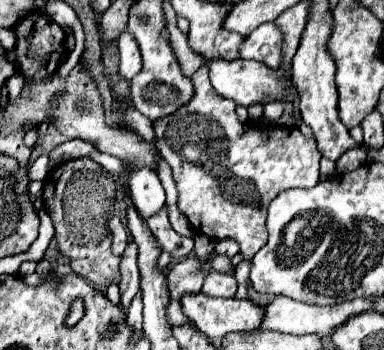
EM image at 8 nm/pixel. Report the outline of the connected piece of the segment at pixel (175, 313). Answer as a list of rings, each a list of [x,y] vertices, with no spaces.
[[[172,300],[170,306],[168,306],[168,324],[176,326],[176,324],[186,324],[186,322],[188,322],[188,318],[184,316],[184,312],[180,308],[180,302]]]

